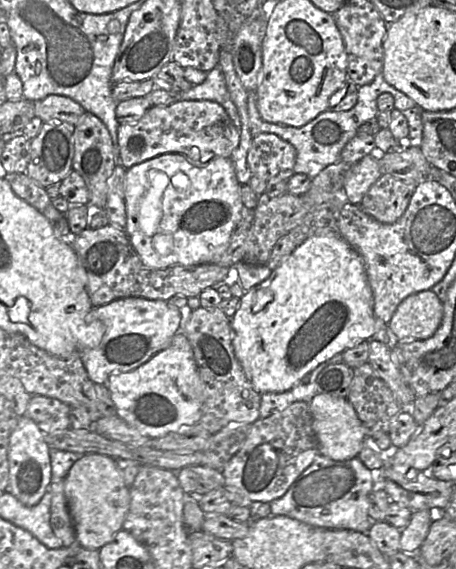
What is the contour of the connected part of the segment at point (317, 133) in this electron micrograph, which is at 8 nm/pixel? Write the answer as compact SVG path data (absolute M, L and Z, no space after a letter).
M379 73L370 84L358 87L357 102L351 109L347 111L324 111L307 124L301 127L292 127L264 121L258 112L255 91L247 91L250 132L252 137L260 133L273 133L293 145L296 150L294 172L305 174L312 179L326 166L339 162L342 149L357 134L358 127L365 121L376 118L379 112L377 97L382 93L389 93L393 96L396 110L404 111L417 105L414 100L389 85L382 73Z

